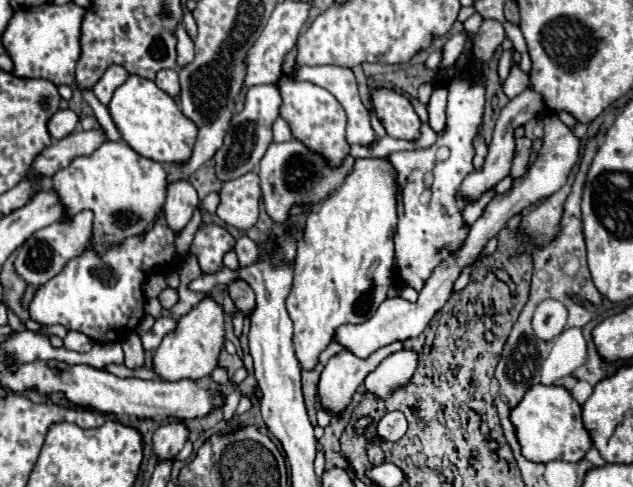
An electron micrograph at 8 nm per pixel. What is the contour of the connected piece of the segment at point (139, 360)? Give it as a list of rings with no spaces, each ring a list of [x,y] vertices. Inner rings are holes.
[[[134,331],[132,335],[128,335],[122,341],[122,349],[124,349],[124,365],[130,369],[138,369],[144,365],[144,347],[140,343],[140,335]]]

